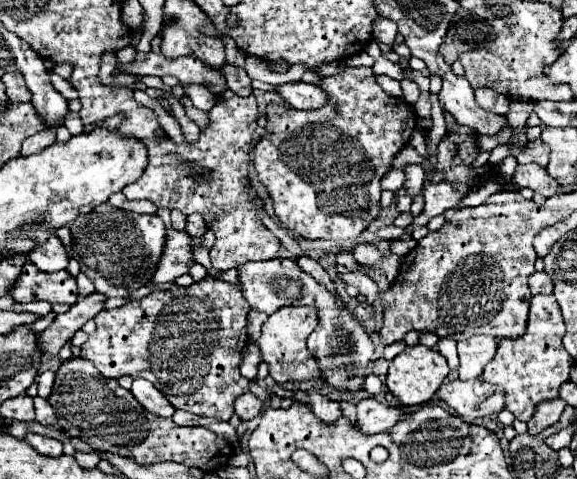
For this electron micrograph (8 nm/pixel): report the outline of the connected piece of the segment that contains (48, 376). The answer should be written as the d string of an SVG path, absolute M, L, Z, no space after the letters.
M46 370L38 376L38 396L42 396L42 398L50 396L52 386L54 386L54 378L56 378L56 374L50 370Z

